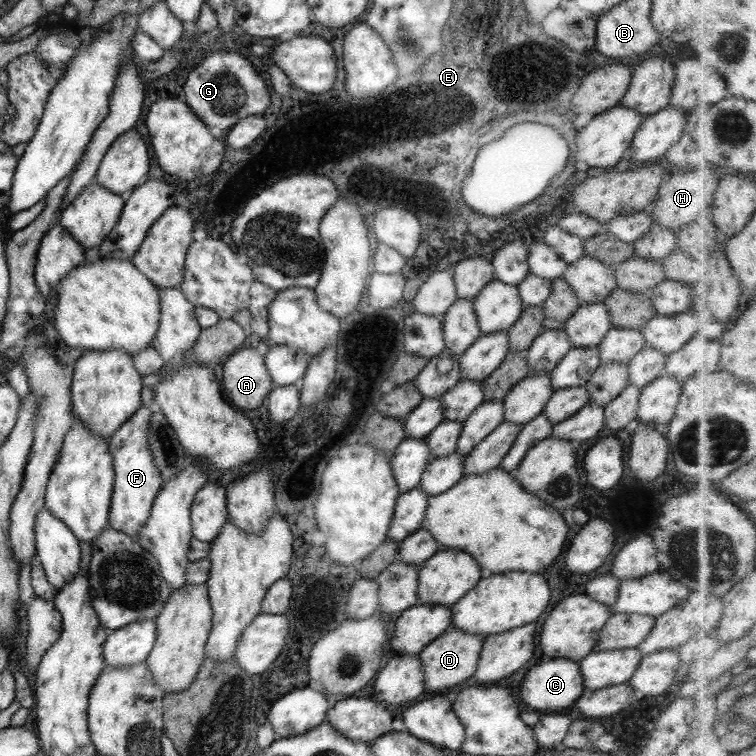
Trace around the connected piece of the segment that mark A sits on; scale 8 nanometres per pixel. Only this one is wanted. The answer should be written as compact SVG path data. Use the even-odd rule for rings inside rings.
M245 344L222 361L222 374L222 394L226 400L240 412L241 408L245 408L245 410L257 408L259 404L262 404L262 402L266 400L270 392L269 385L272 381L265 368L264 358L261 358L253 348Z

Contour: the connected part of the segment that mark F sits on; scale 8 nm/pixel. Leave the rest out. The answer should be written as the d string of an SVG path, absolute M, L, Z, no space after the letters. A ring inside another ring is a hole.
M142 405L121 424L108 438L107 450L113 458L113 488L109 505L108 525L135 539L139 529L149 519L153 499L161 486L161 477L153 463L153 456L147 445L149 418L157 414L153 407Z

